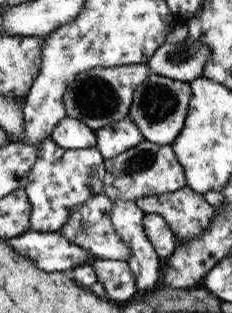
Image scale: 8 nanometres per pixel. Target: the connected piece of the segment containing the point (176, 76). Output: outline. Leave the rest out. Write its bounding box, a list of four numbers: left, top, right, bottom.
[147,36,211,83]

